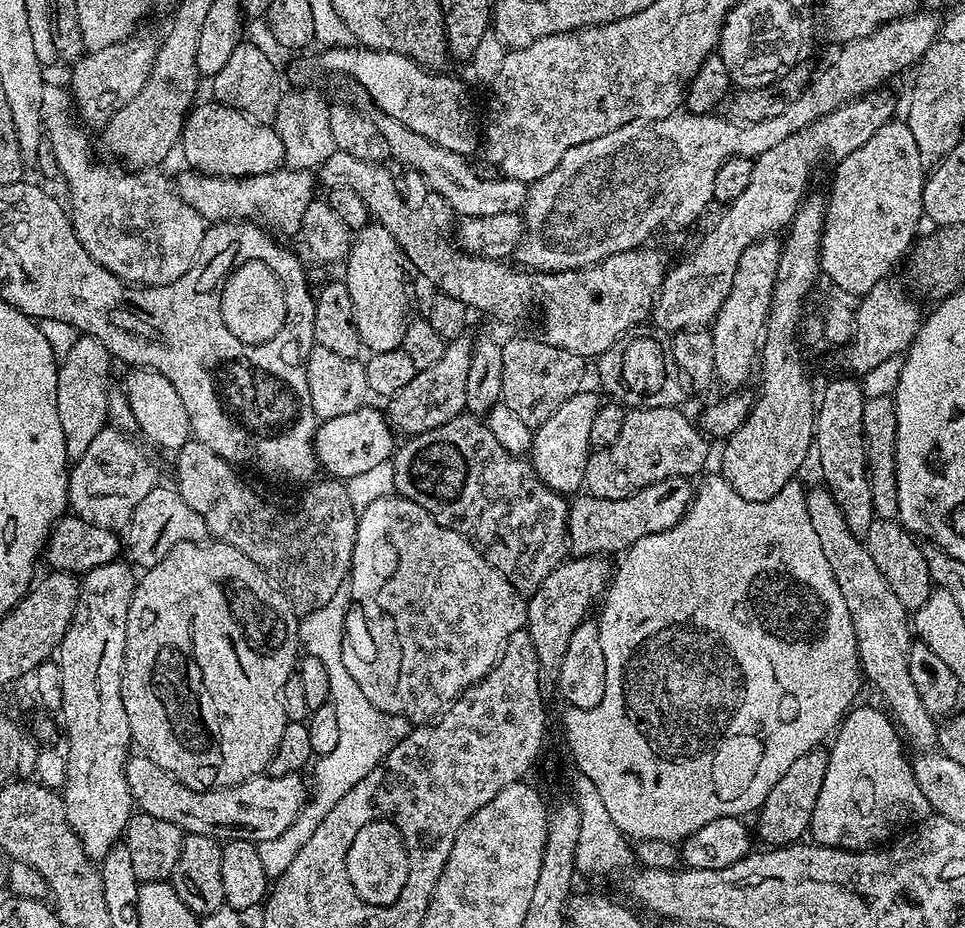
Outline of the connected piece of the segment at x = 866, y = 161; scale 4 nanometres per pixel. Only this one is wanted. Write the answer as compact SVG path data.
M900 118L888 120L854 154L846 154L836 165L832 176L832 189L826 192L824 229L820 239L820 270L832 284L844 292L863 297L896 263L905 259L918 233L924 214L924 182L926 166L919 157L917 143L910 134L910 126Z

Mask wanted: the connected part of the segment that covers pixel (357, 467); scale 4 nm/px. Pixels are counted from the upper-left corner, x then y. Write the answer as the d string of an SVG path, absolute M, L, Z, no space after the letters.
M371 406L360 408L357 412L341 414L338 418L323 421L316 429L314 447L319 467L324 468L329 477L341 482L354 478L354 474L363 474L379 464L387 464L394 455L398 440L388 417Z

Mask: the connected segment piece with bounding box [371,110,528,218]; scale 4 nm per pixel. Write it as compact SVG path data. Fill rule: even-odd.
M379 110L371 113L372 121L386 140L391 159L401 167L417 172L435 193L448 202L452 211L459 217L486 217L493 214L520 212L528 197L527 183L523 180L508 177L495 180L480 180L473 165L453 151L443 150L428 138L416 134L402 122L390 118Z

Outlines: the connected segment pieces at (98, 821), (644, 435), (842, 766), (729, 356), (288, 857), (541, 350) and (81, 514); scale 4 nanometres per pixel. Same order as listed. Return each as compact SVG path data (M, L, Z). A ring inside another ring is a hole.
M120 558L106 562L94 570L83 573L80 582L78 602L76 603L76 609L74 610L74 618L70 622L70 626L66 630L66 634L62 638L62 642L58 649L60 681L62 682L62 702L60 703L58 712L59 715L64 715L64 724L62 720L63 735L64 732L68 735L68 752L66 751L66 759L64 761L64 765L66 766L66 778L64 779L64 787L62 789L64 809L66 810L66 818L74 830L74 834L80 839L82 850L86 852L88 859L93 862L99 862L103 860L106 854L110 854L110 850L121 837L123 837L124 829L128 826L129 818L134 815L134 805L132 802L132 795L130 794L130 786L126 782L126 774L124 773L124 767L128 765L130 749L133 747L133 743L132 735L130 734L130 722L126 722L126 706L122 706L122 670L124 669L124 651L126 650L126 618L128 617L128 611L130 610L132 591L136 589L137 579L138 576L134 571L133 565Z
M679 407L675 408L633 408L625 411L622 430L618 438L610 442L608 448L597 448L591 453L586 462L584 475L584 488L587 495L598 498L626 498L654 482L662 482L667 476L695 477L695 472L704 468L708 460L708 444L705 433L694 423L691 424L680 413Z
M853 707L841 720L831 741L826 778L822 781L822 791L819 792L818 802L814 806L810 836L815 843L822 844L825 848L868 850L891 841L897 834L911 829L930 815L926 798L922 798L922 790L918 790L909 757L904 757L904 748L900 745L901 733L890 719L889 713L879 707L860 707Z
M771 236L756 240L743 251L731 283L730 294L722 304L711 327L714 344L714 366L717 381L736 390L754 370L760 343L767 327L773 286L776 285L778 262L781 258L782 242Z
M341 590L326 602L326 606L318 606L318 610L305 612L298 620L298 640L303 651L307 655L318 658L322 666L326 666L326 674L330 674L330 702L334 706L334 714L338 714L338 743L330 754L319 757L315 761L312 772L312 784L310 780L310 791L307 800L304 801L304 808L298 814L298 818L278 838L270 838L266 842L256 845L258 858L262 858L262 866L266 866L269 877L275 878L283 874L286 866L294 862L298 850L306 846L306 841L318 830L322 818L334 810L338 798L346 794L374 766L383 764L386 754L406 738L410 731L410 721L404 716L395 716L389 712L378 710L366 698L362 690L358 690L358 682L350 678L350 670L346 670L346 662L342 662L342 638L344 637L344 619L348 613L350 597L347 591Z
M516 336L502 344L502 390L500 398L506 407L514 410L530 429L537 429L566 398L581 391L584 380L585 357L565 348L547 344L543 338L531 340L528 336Z
M105 426L90 442L86 454L71 465L68 473L68 508L71 515L113 530L127 529L134 506L158 487L156 468L152 460L125 433Z

